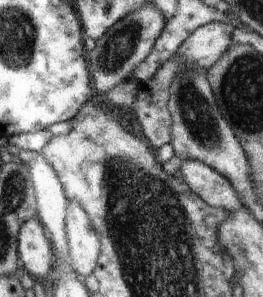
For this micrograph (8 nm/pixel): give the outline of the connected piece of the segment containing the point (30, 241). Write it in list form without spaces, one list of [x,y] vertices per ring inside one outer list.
[[[38,218],[28,219],[19,234],[20,260],[29,274],[38,280],[44,278],[50,270],[52,246],[44,234]]]

